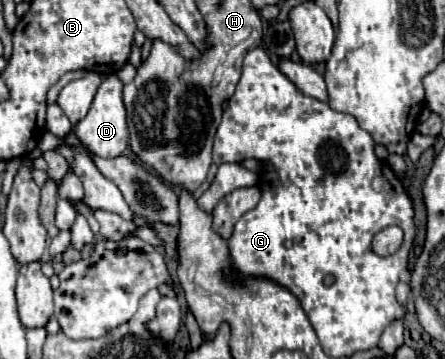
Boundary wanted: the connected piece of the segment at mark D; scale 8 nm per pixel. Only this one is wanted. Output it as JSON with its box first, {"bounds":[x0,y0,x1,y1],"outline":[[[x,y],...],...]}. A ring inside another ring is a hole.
{"bounds":[73,75,129,157],"outline":[[[115,75],[105,79],[95,93],[89,113],[85,115],[85,119],[81,119],[73,127],[75,135],[81,139],[85,149],[93,155],[117,157],[125,151],[125,147],[129,143],[129,129],[127,129],[127,117],[125,117],[125,107],[123,107],[123,99],[121,99],[121,89],[123,89],[123,83]]]}

